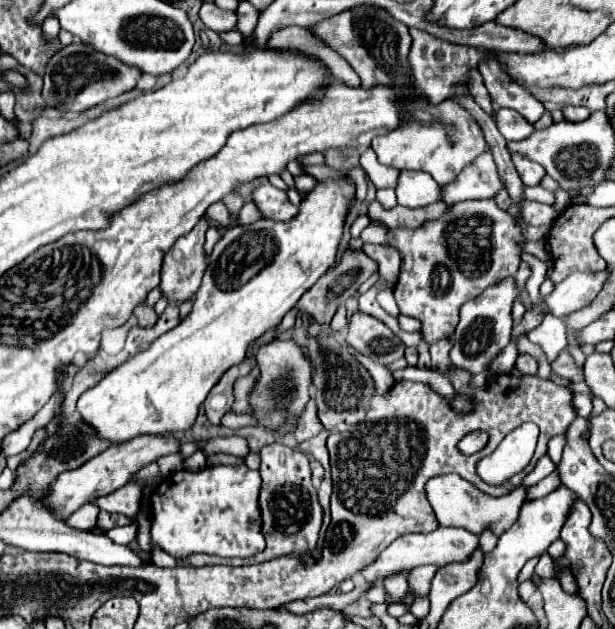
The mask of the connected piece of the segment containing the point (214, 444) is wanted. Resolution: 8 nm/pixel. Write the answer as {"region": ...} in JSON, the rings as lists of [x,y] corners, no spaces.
{"region":[[[232,435],[232,437],[212,437],[208,441],[208,445],[204,447],[204,453],[208,455],[208,453],[216,453],[216,451],[218,453],[230,453],[230,455],[236,455],[236,457],[242,457],[242,459],[244,459],[244,455],[250,453],[248,441],[244,437],[236,437],[236,435]]]}

